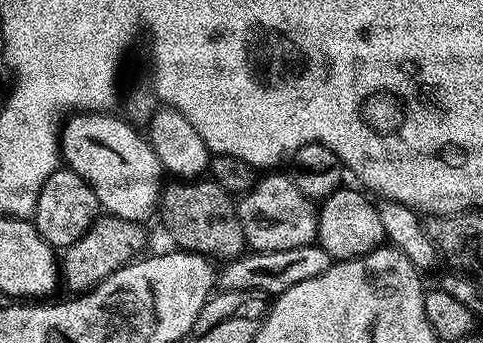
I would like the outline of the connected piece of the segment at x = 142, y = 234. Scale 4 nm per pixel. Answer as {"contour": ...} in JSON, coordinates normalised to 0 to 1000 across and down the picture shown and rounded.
{"contour":[[[207,630],[157,700],[157,711],[135,720],[133,738],[124,752],[124,810],[145,843],[145,851],[176,851],[205,834],[215,813],[232,805],[253,776],[280,761],[296,738],[294,726],[302,717],[302,668],[292,647],[257,641],[234,630]]]}

